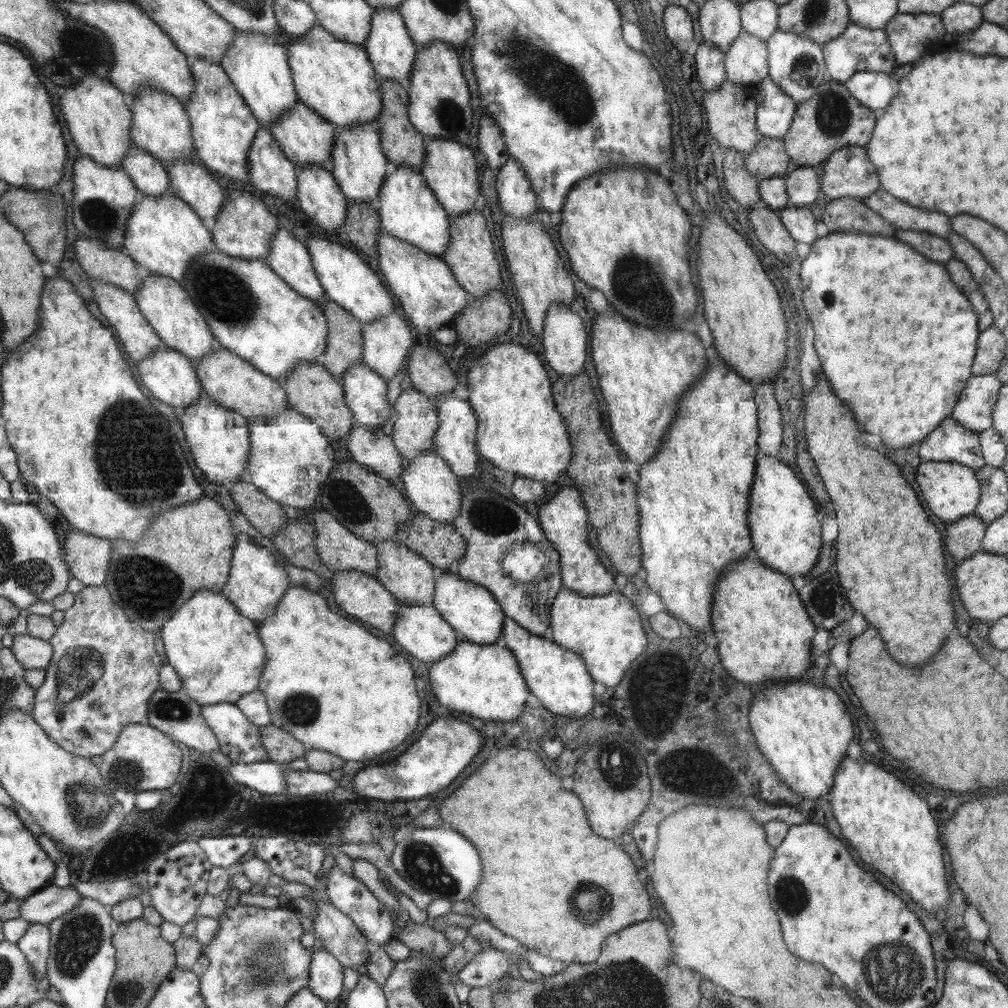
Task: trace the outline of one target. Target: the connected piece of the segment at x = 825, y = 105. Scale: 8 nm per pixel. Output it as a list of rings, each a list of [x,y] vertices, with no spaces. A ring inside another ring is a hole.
[[[826,77],[819,83],[811,98],[797,106],[790,130],[782,138],[787,156],[795,167],[811,167],[819,170],[821,164],[841,147],[861,146],[869,143],[875,126],[875,112],[859,104],[844,83]]]

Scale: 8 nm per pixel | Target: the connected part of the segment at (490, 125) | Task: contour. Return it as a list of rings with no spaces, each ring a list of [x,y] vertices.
[[[483,112],[483,116],[478,122],[478,151],[483,154],[491,172],[497,172],[508,158],[507,148],[505,148],[505,142],[503,142],[503,136],[501,136],[497,124],[491,118],[487,118],[487,115],[489,114]]]

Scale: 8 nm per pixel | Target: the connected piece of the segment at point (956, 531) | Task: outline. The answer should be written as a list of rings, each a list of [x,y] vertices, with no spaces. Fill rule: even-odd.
[[[974,513],[951,522],[945,530],[947,552],[959,560],[969,558],[979,550],[979,542],[982,542],[985,532],[985,524]]]

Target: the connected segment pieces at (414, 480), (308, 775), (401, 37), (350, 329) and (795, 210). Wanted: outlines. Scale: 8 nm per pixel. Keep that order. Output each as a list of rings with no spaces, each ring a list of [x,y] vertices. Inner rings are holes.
[[[433,449],[423,451],[421,455],[417,455],[417,457],[406,462],[400,478],[403,482],[405,496],[416,511],[425,514],[431,520],[441,523],[451,523],[457,517],[459,508],[461,508],[457,478],[449,472],[449,465],[446,461],[437,455]]]
[[[283,765],[283,779],[285,779],[285,793],[289,794],[315,794],[331,792],[337,788],[335,774],[313,771],[299,771]]]
[[[377,9],[371,17],[370,33],[362,44],[377,78],[395,81],[407,90],[417,46],[410,40],[402,16],[395,9]]]
[[[327,297],[318,301],[327,318],[326,350],[319,363],[336,379],[342,379],[346,369],[361,364],[363,338],[361,324],[351,313]]]
[[[785,206],[776,212],[781,224],[795,242],[815,242],[815,218],[806,207]]]

